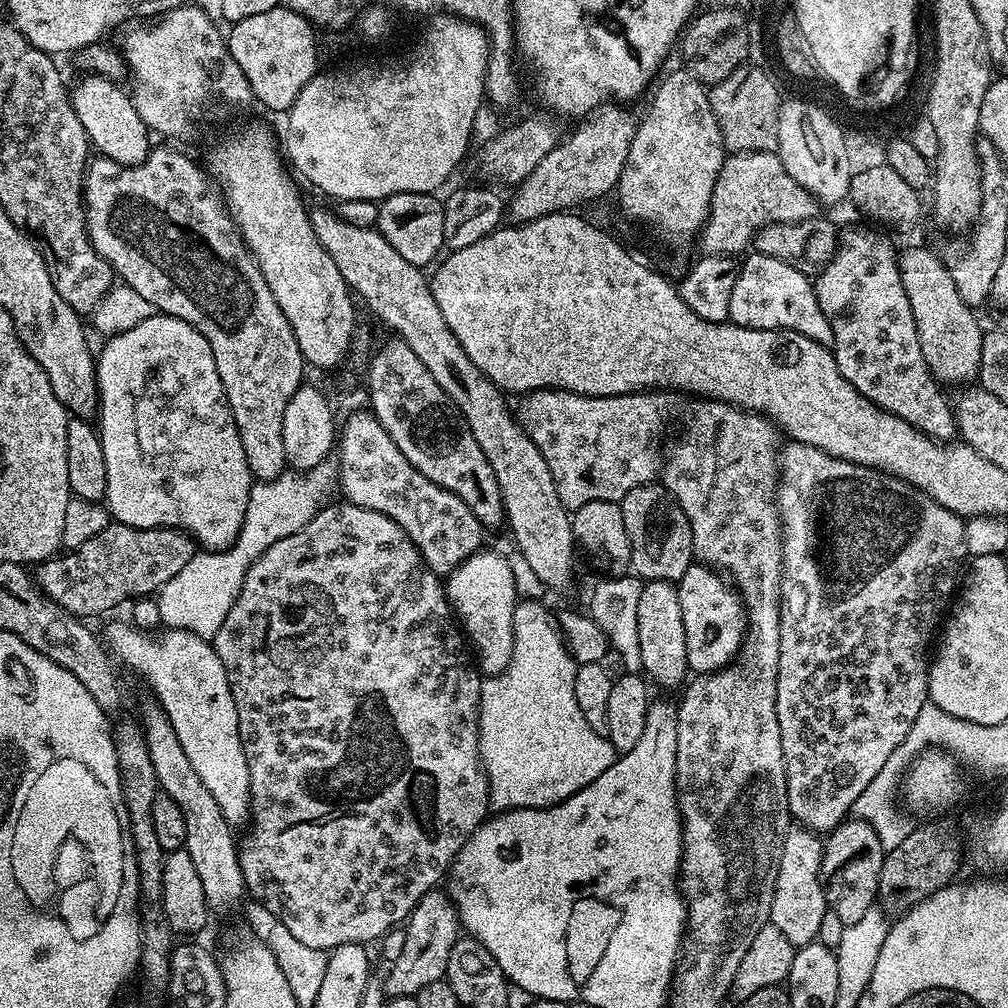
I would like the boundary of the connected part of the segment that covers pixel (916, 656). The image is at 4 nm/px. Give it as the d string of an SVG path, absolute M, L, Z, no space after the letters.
M788 442L788 445L785 448L783 445L778 452L776 507L780 510L780 526L784 542L782 546L784 568L780 572L780 653L776 679L778 726L788 728L788 736L792 736L792 732L804 732L804 736L808 736L808 732L832 732L832 736L836 736L836 732L910 734L910 726L914 726L914 718L918 718L918 710L922 710L922 706L929 703L930 649L941 627L942 617L957 591L958 577L968 556L964 541L965 521L950 510L946 510L946 506L931 500L925 492L918 491L913 484L907 484L905 480L900 480L889 472L881 472L878 468L867 468L849 460L839 460L827 456L814 446L795 442Z

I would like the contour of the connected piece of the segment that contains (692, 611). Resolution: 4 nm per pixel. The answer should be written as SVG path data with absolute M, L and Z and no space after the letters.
M694 562L678 581L682 626L686 626L686 658L693 673L707 674L726 668L737 659L744 643L746 613L740 593L717 569Z

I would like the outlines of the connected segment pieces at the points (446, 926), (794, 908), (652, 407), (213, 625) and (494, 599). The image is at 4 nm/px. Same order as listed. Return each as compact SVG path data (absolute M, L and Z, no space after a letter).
M444 890L428 892L416 904L416 909L408 915L403 925L406 942L402 946L402 954L387 965L388 977L383 977L385 997L410 996L415 997L430 982L445 979L448 974L450 950L461 939L462 925L452 898Z
M803 826L789 827L782 842L782 858L778 862L770 923L778 926L778 930L782 930L786 938L790 938L795 948L801 948L816 940L818 926L822 926L822 914L829 911L820 878L823 857L824 840L817 833Z
M540 388L537 392L521 395L518 419L524 433L542 450L542 458L554 474L558 498L565 508L575 510L588 502L617 501L630 494L640 484L650 484L657 479L662 468L660 435L679 410L677 393L671 390L645 390L627 392L621 396L579 396L577 392L563 392L561 388Z
M241 536L229 548L220 552L207 550L197 551L194 558L166 586L162 586L158 593L158 610L163 616L163 623L168 628L184 628L202 639L211 641L218 634L218 626L226 622L226 614L230 614L230 606L238 598L238 590L242 590L242 582L250 570L250 566L266 550L274 546L272 536Z
M487 550L476 552L470 558L466 558L466 562L462 562L448 573L446 591L453 613L462 625L463 635L478 661L479 671L485 677L497 676L499 672L504 672L514 650L514 610L518 603L514 574L511 573L507 559L503 555L500 557L496 552L487 552Z

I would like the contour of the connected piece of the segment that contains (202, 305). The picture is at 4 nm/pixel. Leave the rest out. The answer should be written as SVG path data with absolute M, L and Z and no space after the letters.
M156 146L141 164L119 164L110 158L97 155L87 165L82 195L85 203L84 225L88 227L88 237L94 246L94 250L98 254L102 254L102 258L106 258L106 262L112 268L113 273L125 285L138 291L147 301L152 302L157 313L173 316L182 322L186 322L191 328L198 330L198 334L202 334L202 338L206 338L206 342L210 346L210 354L214 354L214 366L218 366L218 378L222 378L222 386L226 390L228 405L232 411L234 422L238 426L238 434L242 438L242 450L246 450L246 462L250 466L253 477L257 481L278 478L284 469L288 468L286 445L282 443L282 414L286 414L286 405L289 404L290 398L294 398L294 394L300 389L300 385L305 383L304 368L306 369L306 361L303 350L298 346L298 338L294 338L294 330L290 326L286 314L282 314L278 302L274 302L274 294L270 294L270 286L266 286L266 278L262 274L258 262L252 257L252 252L244 240L244 235L240 233L231 214L228 213L228 206L220 195L220 189L210 179L207 171L201 165L199 168L186 153L175 152L172 148Z

